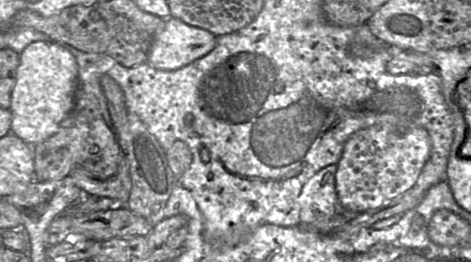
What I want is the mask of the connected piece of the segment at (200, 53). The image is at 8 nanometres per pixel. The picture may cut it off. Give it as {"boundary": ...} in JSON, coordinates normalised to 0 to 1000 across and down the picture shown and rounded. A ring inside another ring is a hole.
{"boundary":[[[359,65],[325,153],[310,237],[338,267],[374,267],[439,210],[456,176],[452,130]]]}

